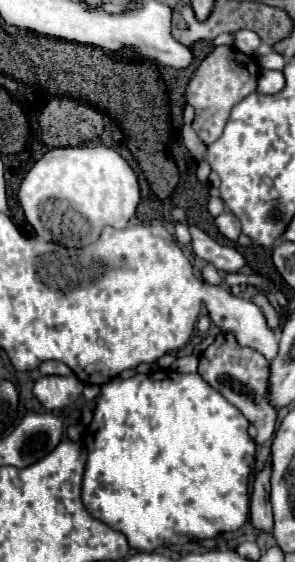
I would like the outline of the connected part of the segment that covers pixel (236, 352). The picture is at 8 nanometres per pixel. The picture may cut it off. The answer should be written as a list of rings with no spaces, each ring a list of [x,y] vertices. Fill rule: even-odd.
[[[224,331],[200,355],[200,365],[198,365],[198,373],[204,377],[204,381],[208,381],[216,391],[220,391],[232,405],[236,405],[242,411],[242,415],[250,423],[256,425],[256,429],[258,429],[256,443],[258,445],[264,445],[266,441],[270,441],[272,433],[276,429],[276,409],[266,399],[268,365],[270,365],[270,361],[266,357],[262,357],[260,353],[256,353],[248,347],[240,347],[238,341],[234,339],[234,335],[224,333]]]

